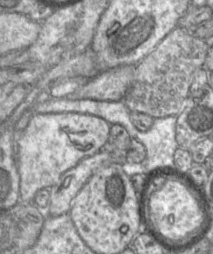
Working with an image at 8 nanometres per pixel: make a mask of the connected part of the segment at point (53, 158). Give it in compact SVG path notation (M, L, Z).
M76 112L33 113L18 140L17 169L20 201L33 203L37 191L49 189L61 175L80 160L101 151L109 138L111 124L101 117Z

